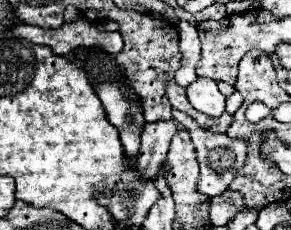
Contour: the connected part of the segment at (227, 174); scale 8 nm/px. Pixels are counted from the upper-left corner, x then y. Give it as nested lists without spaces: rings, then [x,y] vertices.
[[[172,110],[172,118],[178,120],[192,136],[192,142],[196,146],[196,158],[198,158],[198,164],[200,164],[200,180],[198,180],[198,192],[208,196],[208,198],[214,198],[218,194],[222,194],[224,190],[228,190],[228,184],[234,180],[238,168],[244,166],[244,160],[246,160],[246,148],[248,148],[248,142],[246,140],[230,140],[226,134],[212,134],[212,132],[204,132],[198,124],[194,124],[192,118],[188,118],[186,114],[182,114],[180,110]]]

